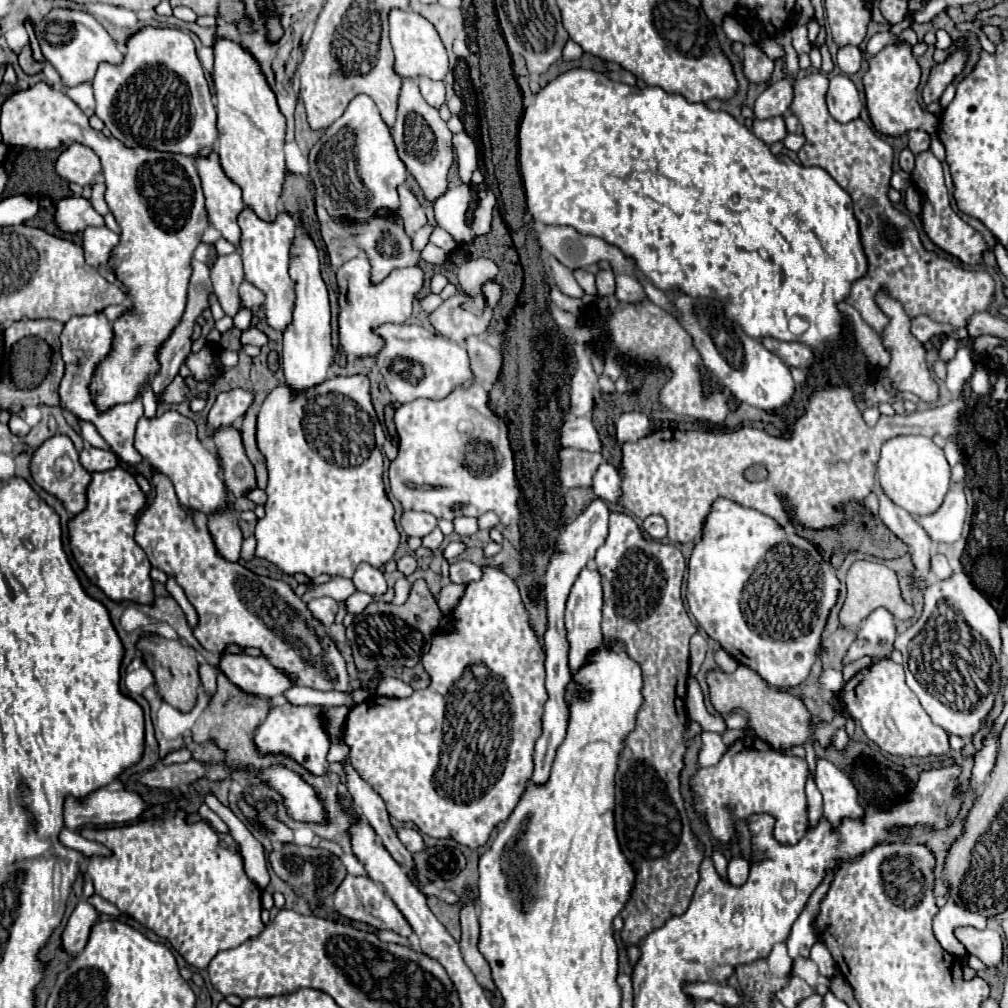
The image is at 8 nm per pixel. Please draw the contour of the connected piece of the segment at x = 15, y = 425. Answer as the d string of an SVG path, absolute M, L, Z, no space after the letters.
M12 416L8 426L10 426L10 432L16 434L16 436L26 436L30 432L30 426L20 416Z

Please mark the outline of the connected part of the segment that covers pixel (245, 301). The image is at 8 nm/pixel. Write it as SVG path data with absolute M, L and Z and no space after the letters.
M242 282L240 284L240 302L242 302L242 308L256 308L262 304L262 292L258 292L258 288L254 288L250 282Z

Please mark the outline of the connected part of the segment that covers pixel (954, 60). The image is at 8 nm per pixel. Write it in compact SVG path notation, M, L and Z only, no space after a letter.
M958 50L958 52L954 52L952 56L948 56L948 60L946 60L944 64L936 64L936 66L930 70L928 84L926 84L924 90L922 90L922 98L924 98L926 104L940 100L942 92L946 90L946 86L962 72L964 62L966 62L966 52Z

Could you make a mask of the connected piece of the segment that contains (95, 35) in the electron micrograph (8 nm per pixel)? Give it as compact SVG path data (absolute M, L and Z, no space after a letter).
M56 8L56 10L48 12L34 26L34 32L36 32L36 38L38 38L38 44L40 44L44 58L56 68L62 84L68 88L84 84L84 82L92 82L92 78L102 62L120 64L124 60L116 42L102 28L102 24L94 16L90 16L82 10Z

